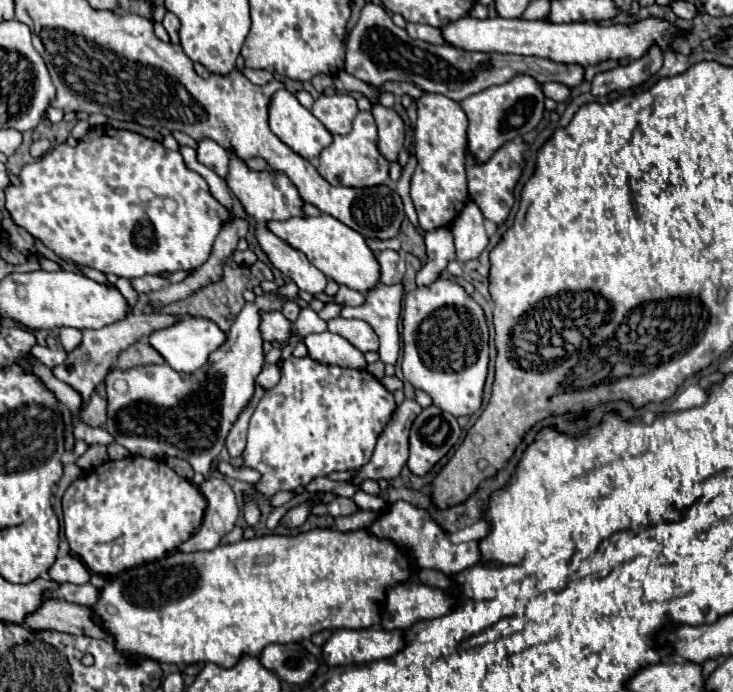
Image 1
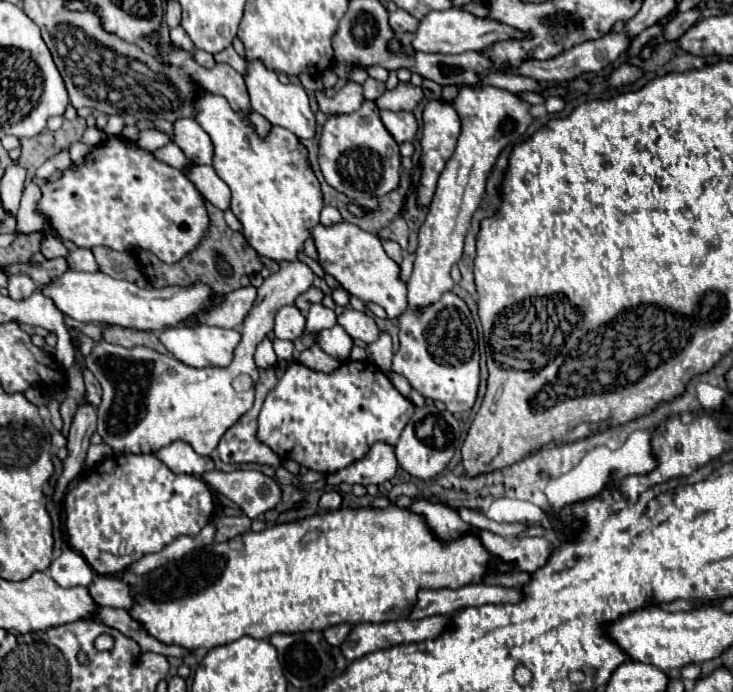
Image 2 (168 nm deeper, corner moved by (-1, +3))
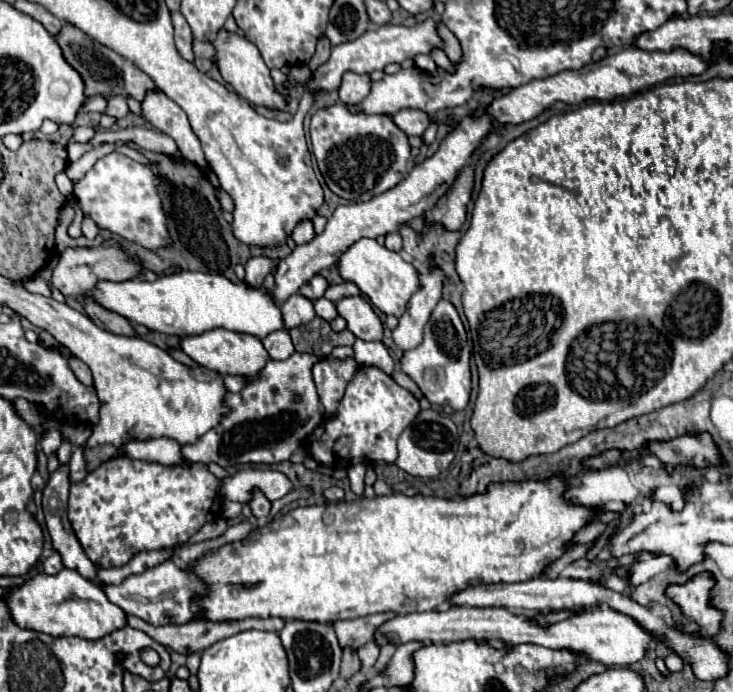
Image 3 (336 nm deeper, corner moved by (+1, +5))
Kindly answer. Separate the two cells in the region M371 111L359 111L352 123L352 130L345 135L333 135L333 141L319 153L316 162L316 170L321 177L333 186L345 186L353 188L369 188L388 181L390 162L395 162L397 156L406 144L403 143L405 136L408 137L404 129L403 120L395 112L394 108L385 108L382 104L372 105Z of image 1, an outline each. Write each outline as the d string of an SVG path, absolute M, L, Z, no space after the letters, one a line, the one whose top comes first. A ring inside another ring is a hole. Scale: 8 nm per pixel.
M378 103L372 106L370 112L377 127L377 149L389 163L395 162L400 150L406 147L403 140L408 134L404 129L404 122L393 107L385 108Z
M359 111L352 123L352 130L345 135L333 135L333 141L319 153L316 170L333 186L369 188L388 181L389 161L377 149L377 127L372 112Z

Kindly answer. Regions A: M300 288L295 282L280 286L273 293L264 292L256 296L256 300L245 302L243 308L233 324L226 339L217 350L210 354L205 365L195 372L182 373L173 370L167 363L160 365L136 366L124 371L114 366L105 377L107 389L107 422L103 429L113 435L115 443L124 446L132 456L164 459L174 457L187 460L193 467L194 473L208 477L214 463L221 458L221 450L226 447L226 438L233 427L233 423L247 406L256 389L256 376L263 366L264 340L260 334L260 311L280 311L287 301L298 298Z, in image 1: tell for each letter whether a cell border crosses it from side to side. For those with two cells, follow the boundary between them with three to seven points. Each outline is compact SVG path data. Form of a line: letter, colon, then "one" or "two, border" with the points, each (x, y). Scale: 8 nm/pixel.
A: one

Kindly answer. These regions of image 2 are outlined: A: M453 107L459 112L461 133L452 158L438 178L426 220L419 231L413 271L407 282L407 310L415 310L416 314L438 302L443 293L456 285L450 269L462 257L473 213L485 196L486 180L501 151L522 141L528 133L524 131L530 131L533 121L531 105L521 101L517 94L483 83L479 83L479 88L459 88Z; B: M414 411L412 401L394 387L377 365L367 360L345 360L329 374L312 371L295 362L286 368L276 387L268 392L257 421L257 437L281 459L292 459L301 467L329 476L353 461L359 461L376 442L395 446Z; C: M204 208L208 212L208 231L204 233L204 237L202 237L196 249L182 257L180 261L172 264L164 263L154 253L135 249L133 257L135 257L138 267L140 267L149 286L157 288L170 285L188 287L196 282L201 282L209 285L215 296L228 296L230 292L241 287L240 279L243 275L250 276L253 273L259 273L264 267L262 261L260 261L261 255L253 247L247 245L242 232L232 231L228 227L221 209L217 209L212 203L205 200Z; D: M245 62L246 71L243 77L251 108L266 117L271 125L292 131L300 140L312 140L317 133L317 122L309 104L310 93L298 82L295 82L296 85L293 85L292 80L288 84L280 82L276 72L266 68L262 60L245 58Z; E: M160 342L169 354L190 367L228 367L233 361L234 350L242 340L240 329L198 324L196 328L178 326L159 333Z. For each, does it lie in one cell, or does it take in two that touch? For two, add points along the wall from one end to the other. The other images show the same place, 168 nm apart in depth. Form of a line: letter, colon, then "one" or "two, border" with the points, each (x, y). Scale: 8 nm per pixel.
A: one
B: one
C: one
D: one
E: one

